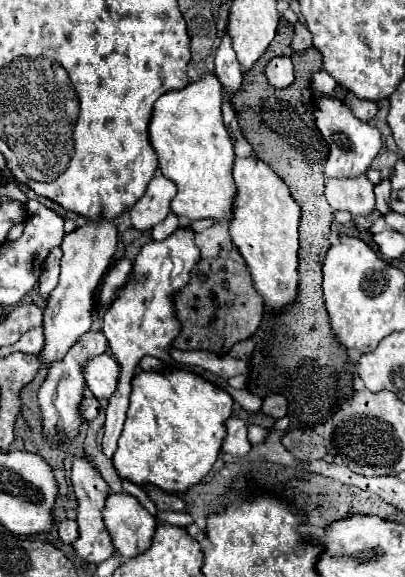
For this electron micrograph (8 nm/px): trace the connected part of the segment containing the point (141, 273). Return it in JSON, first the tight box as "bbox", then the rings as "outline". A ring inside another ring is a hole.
{"bbox":[102,228,200,458],"outline":[[[178,228],[162,242],[150,242],[142,246],[140,254],[134,262],[134,272],[126,288],[118,294],[112,306],[106,310],[102,318],[102,332],[108,340],[110,352],[116,356],[122,374],[118,382],[116,394],[110,398],[106,408],[106,424],[104,424],[104,438],[102,438],[102,452],[112,458],[116,452],[118,436],[122,434],[122,426],[126,420],[126,410],[130,406],[130,380],[134,370],[144,356],[156,356],[168,364],[172,364],[170,348],[174,336],[178,336],[178,320],[174,320],[174,300],[170,300],[170,292],[176,292],[190,280],[190,268],[200,260],[200,252],[194,244],[194,234],[188,230]]]}

